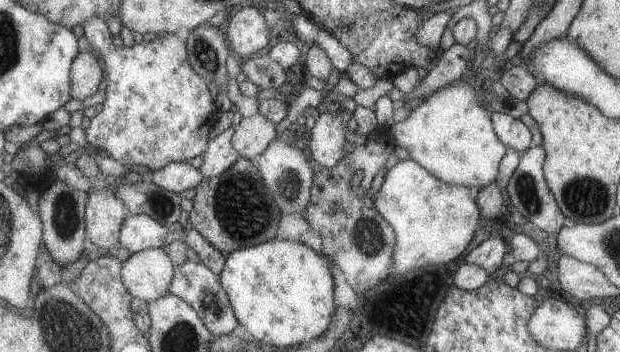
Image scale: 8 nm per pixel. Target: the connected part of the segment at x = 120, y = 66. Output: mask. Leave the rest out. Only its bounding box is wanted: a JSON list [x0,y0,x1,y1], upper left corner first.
[84,16,214,170]

